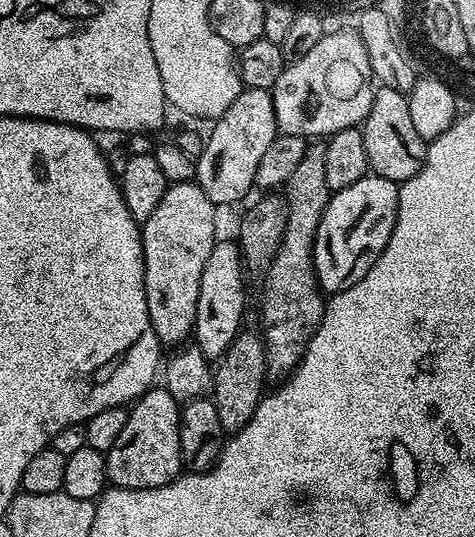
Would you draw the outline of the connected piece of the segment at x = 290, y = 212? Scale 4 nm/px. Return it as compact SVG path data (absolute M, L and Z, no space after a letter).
M309 143L299 167L291 171L283 186L285 230L275 259L263 274L261 285L261 325L266 349L266 367L270 378L284 379L297 367L305 348L315 335L325 314L326 298L313 271L313 244L319 219L327 207L331 192L326 180L325 145Z

